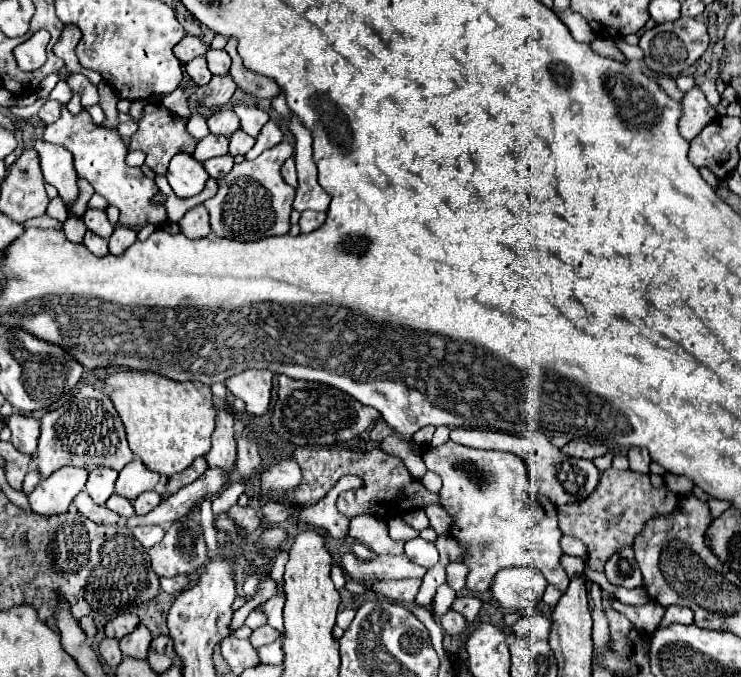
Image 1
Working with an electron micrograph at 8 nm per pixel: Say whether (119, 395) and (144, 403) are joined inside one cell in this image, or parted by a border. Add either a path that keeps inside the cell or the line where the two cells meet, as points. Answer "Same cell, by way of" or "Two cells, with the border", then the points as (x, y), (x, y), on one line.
Same cell, by way of (137, 392)

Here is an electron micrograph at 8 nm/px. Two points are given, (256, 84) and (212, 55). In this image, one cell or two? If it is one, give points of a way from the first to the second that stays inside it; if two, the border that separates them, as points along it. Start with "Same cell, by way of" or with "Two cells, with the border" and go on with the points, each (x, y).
Two cells, with the border (225, 49), (225, 52), (229, 54), (232, 60), (230, 72), (228, 73), (228, 75)

